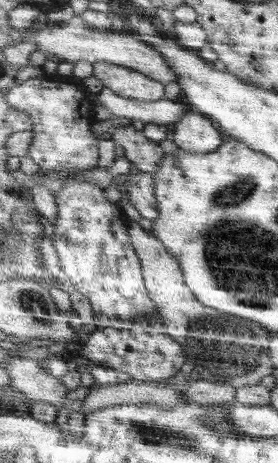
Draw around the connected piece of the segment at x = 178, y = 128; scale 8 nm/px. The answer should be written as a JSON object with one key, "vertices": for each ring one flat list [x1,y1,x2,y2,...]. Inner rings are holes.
{"vertices":[[193,109,175,124,174,134,180,148,200,154,216,152,228,138,213,119]]}

